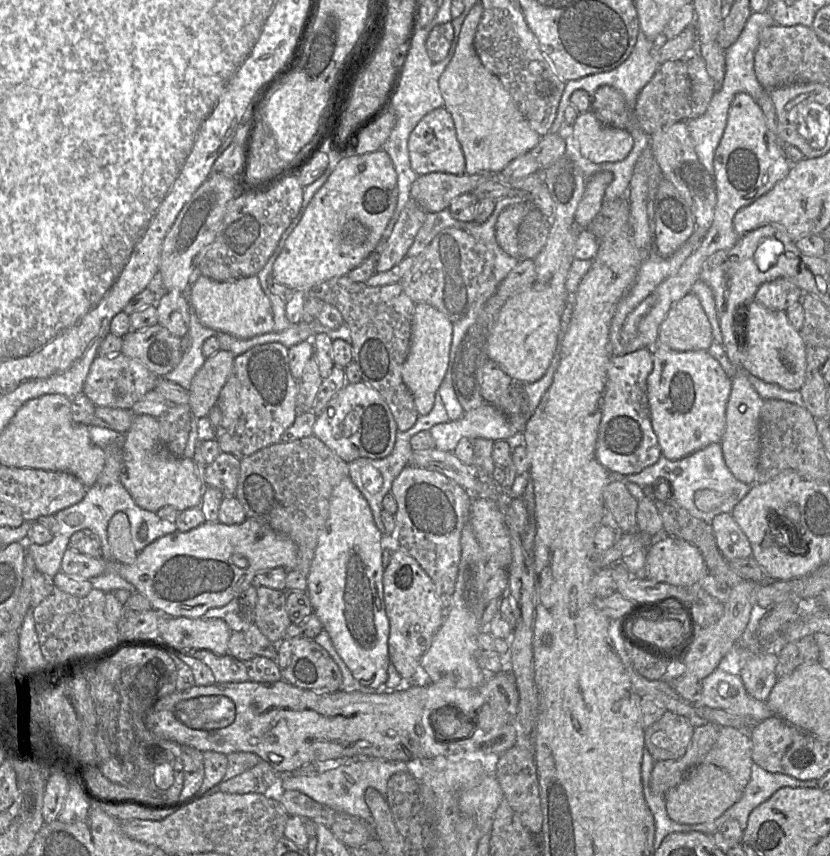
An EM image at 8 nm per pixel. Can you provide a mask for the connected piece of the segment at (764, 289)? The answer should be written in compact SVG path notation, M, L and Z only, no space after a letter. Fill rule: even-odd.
M786 278L763 283L757 290L754 300L771 310L787 311L800 302L804 292Z

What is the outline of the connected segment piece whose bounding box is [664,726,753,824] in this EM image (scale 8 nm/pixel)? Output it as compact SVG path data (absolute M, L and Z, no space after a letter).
M732 726L721 727L717 742L705 758L664 795L668 816L681 824L714 821L740 799L750 780L752 764L752 741L748 732Z

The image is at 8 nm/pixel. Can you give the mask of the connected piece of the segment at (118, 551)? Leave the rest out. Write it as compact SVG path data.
M117 512L112 516L107 536L113 559L125 565L133 564L138 552L132 542L130 523L125 513Z

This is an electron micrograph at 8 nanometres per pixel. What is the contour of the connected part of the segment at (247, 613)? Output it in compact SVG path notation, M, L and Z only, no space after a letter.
M252 584L225 606L211 608L202 617L205 619L223 619L231 632L244 632L254 623L256 603L257 587Z

